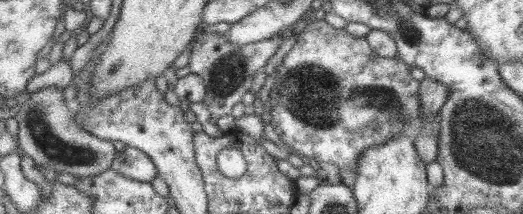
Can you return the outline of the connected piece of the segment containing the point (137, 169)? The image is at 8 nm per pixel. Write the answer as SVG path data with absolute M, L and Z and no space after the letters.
M125 146L121 151L115 152L109 168L126 179L144 183L155 177L155 167L151 159L142 151L130 146Z

